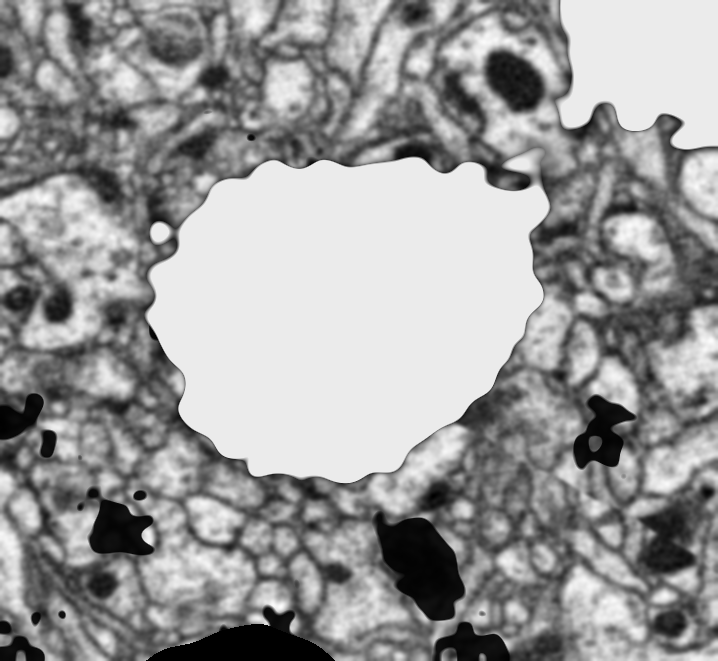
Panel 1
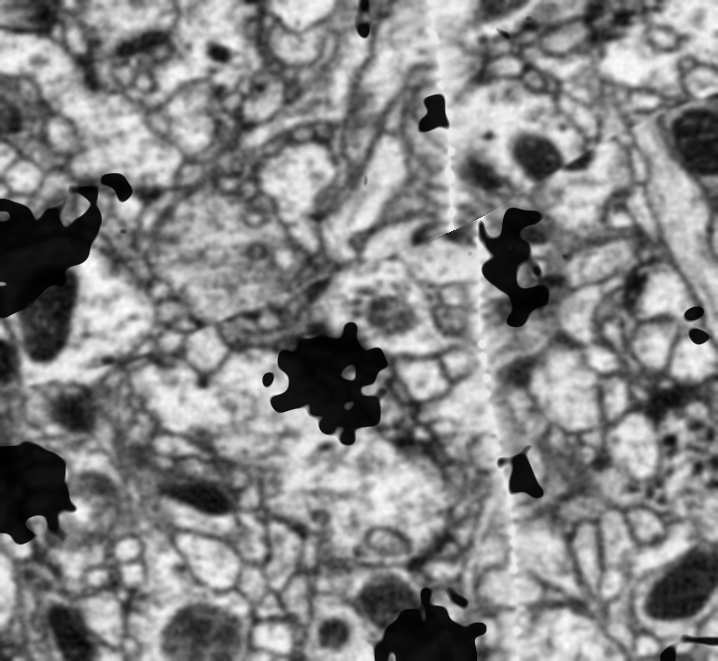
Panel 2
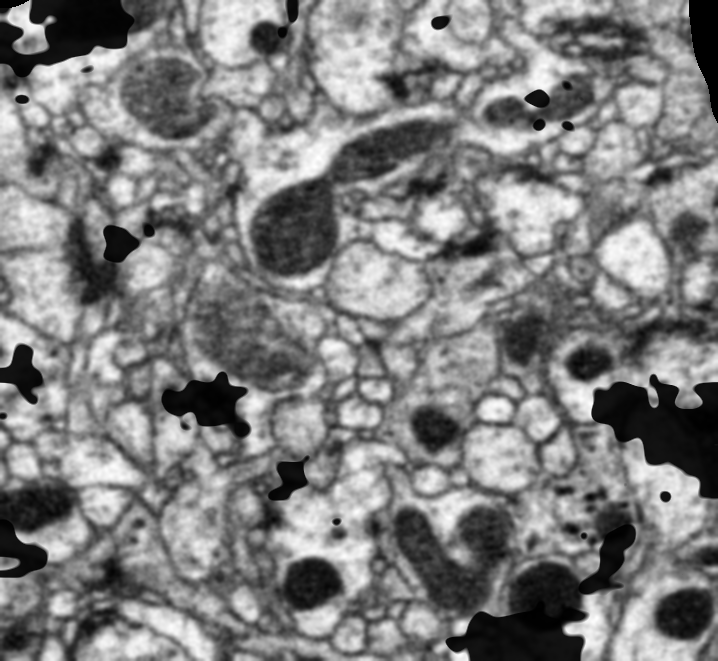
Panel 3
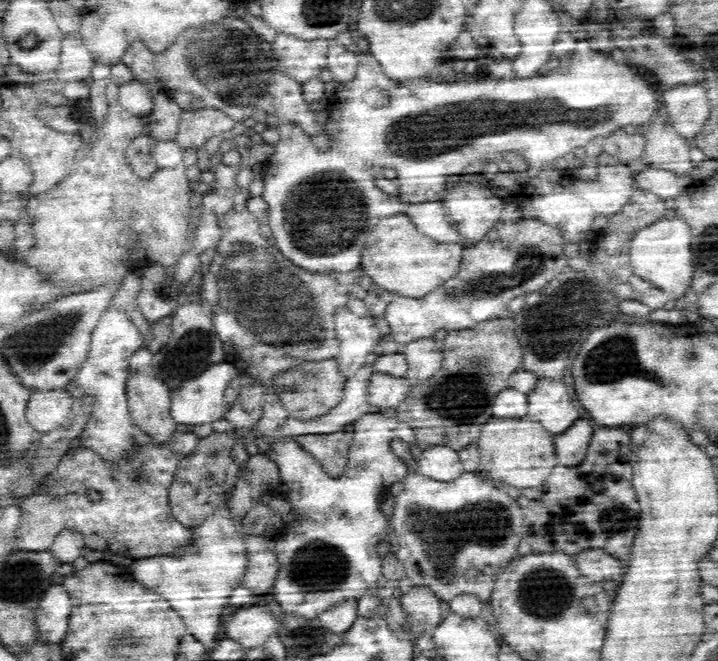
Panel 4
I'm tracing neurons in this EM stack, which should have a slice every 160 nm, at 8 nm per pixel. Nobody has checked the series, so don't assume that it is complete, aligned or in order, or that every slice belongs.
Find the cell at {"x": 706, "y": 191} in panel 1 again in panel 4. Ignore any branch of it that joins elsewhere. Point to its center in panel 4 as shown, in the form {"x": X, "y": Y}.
{"x": 661, "y": 254}

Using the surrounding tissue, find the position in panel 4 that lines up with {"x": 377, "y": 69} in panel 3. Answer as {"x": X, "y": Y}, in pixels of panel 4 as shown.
{"x": 428, "y": 50}

